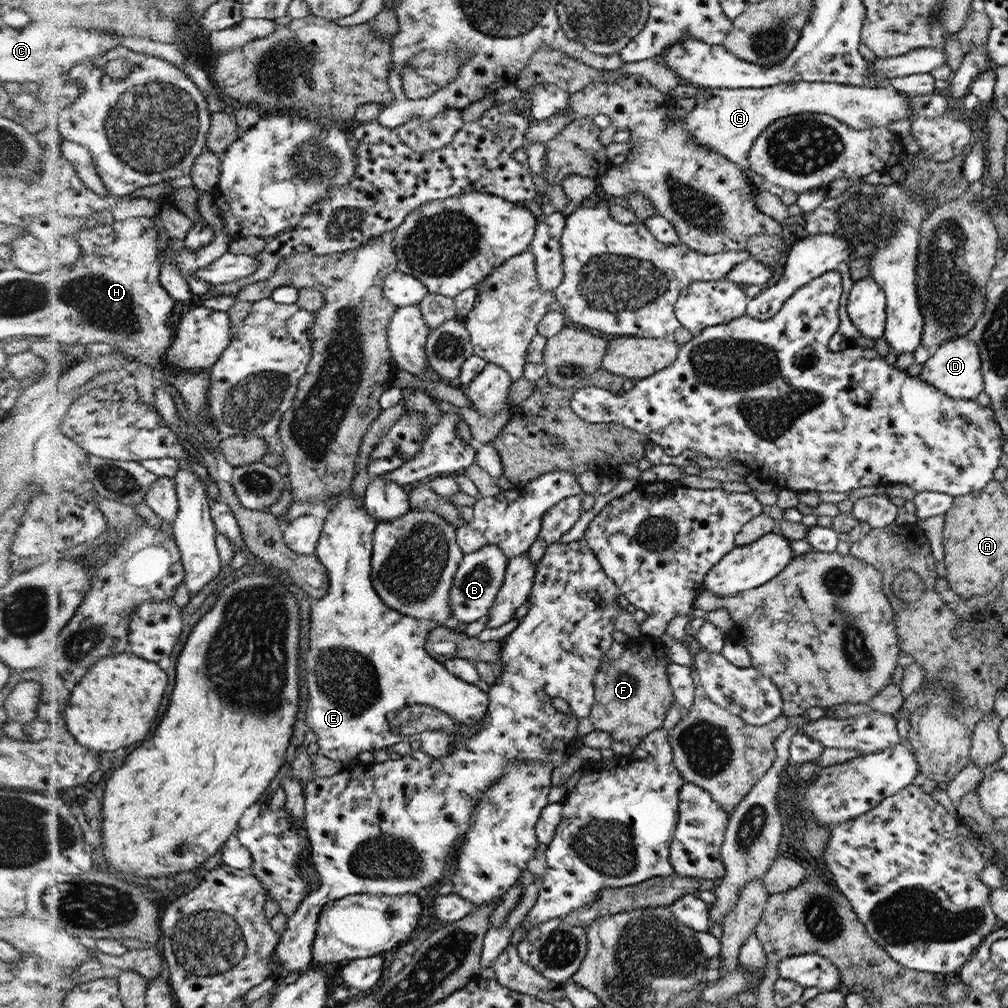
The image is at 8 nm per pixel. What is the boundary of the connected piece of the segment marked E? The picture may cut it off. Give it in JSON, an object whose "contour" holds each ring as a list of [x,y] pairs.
{"contour":[[[349,489],[347,491],[348,497],[340,499],[340,502],[337,502],[337,505],[331,510],[328,510],[327,517],[325,518],[325,523],[323,526],[323,533],[320,535],[318,548],[315,550],[315,555],[319,558],[319,561],[327,569],[327,574],[329,576],[329,588],[327,593],[323,595],[322,598],[314,600],[311,612],[310,612],[310,631],[308,638],[310,639],[310,647],[306,652],[304,652],[304,664],[306,664],[307,669],[302,669],[304,672],[304,678],[306,678],[306,686],[308,687],[309,699],[308,707],[306,708],[306,720],[305,722],[309,725],[314,734],[318,736],[317,744],[319,746],[319,753],[324,754],[332,760],[338,760],[342,762],[344,768],[349,770],[358,754],[361,752],[374,752],[375,750],[380,750],[380,748],[388,748],[397,742],[402,742],[406,740],[405,736],[400,736],[395,734],[395,731],[392,730],[390,721],[388,721],[388,714],[398,712],[400,709],[406,708],[408,705],[428,705],[446,714],[449,714],[452,718],[455,718],[455,721],[459,724],[459,730],[457,732],[447,732],[444,730],[426,730],[420,733],[422,740],[416,740],[420,742],[422,752],[427,755],[431,755],[434,758],[446,757],[450,754],[451,744],[454,739],[459,739],[464,735],[469,735],[470,733],[478,733],[480,729],[483,728],[483,718],[486,717],[487,711],[490,706],[490,698],[488,693],[484,693],[478,685],[468,683],[448,672],[444,668],[444,664],[436,662],[434,657],[430,656],[425,649],[426,638],[428,634],[432,632],[435,628],[438,628],[438,625],[430,620],[424,620],[422,618],[412,618],[411,615],[406,615],[403,611],[394,610],[389,606],[384,604],[384,601],[378,596],[378,593],[374,590],[371,581],[371,557],[374,556],[374,534],[377,522],[375,518],[372,518],[371,513],[368,513],[364,504],[356,502],[356,499],[353,497],[353,492]]]}

